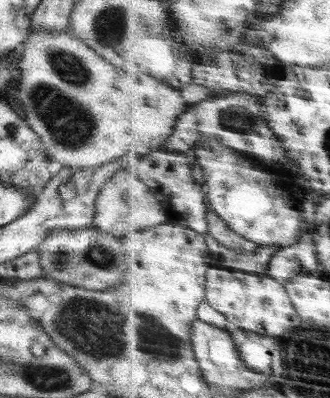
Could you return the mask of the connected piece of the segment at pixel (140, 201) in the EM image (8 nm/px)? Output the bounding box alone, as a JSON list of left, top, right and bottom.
[91,167,174,238]

